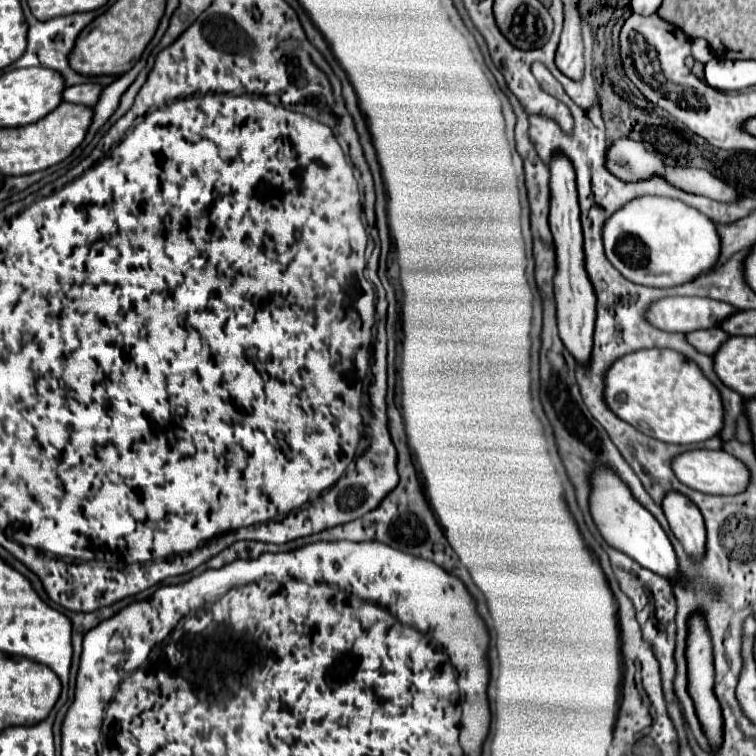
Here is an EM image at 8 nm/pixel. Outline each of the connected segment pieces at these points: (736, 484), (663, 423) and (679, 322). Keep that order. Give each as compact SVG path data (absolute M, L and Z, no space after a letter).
M689 450L677 454L671 462L671 468L677 480L705 494L739 494L749 482L749 470L745 468L745 464L723 450Z
M669 348L637 350L619 358L605 372L605 402L609 410L639 432L671 444L695 444L713 438L723 426L723 404L717 388L703 376L695 362Z
M669 296L655 300L647 308L645 320L665 332L693 332L719 326L733 312L733 306L719 300Z

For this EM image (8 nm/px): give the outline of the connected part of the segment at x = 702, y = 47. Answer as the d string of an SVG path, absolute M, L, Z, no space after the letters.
M697 38L697 40L693 40L693 46L691 46L691 54L693 54L693 58L695 60L699 60L699 62L709 62L715 54L711 52L711 48L709 48L709 44L703 40L703 38Z

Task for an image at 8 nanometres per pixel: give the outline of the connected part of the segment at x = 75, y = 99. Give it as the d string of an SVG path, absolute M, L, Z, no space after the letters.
M79 84L79 86L69 86L65 88L63 102L73 102L73 104L83 104L83 106L93 106L101 94L99 84Z

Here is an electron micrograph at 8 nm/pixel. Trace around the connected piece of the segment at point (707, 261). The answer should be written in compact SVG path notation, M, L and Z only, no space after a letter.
M641 196L627 202L603 226L607 260L631 282L671 288L707 274L719 258L719 236L711 218L681 200Z

